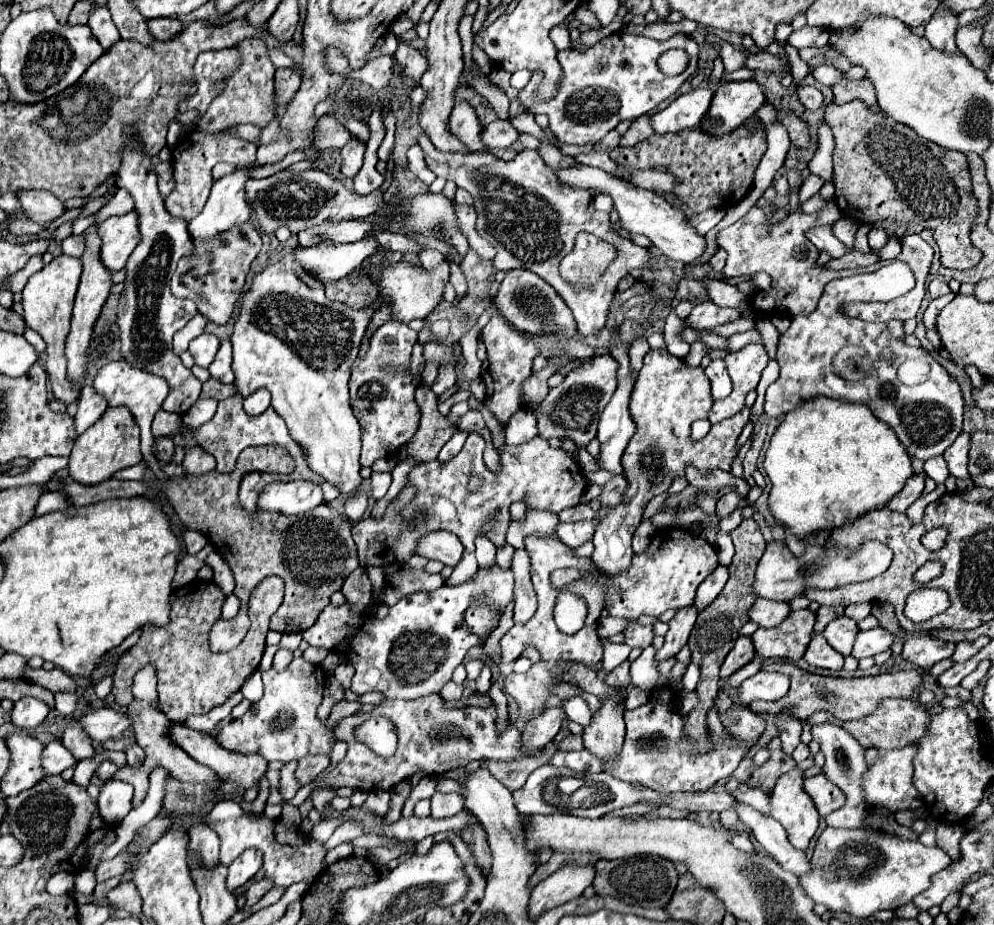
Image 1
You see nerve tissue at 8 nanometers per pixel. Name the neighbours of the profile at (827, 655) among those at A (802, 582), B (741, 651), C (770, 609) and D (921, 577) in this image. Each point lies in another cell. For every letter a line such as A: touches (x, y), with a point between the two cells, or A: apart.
A: apart
B: apart
C: apart
D: apart

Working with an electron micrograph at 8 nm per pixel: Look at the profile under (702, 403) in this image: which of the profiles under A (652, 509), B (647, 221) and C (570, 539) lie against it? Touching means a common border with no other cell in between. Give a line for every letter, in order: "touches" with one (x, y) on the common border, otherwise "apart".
A: touches (650, 500)
B: apart
C: touches (596, 528)

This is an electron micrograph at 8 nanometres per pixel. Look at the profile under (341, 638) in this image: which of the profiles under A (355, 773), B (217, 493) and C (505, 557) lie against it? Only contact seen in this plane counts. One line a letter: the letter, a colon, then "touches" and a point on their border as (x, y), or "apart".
A: touches (412, 699)
B: touches (316, 620)
C: touches (501, 566)

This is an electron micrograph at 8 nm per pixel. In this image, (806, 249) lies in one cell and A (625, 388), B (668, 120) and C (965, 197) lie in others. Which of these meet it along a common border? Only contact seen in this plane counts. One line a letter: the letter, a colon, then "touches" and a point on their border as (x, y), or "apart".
A: apart
B: apart
C: touches (837, 207)

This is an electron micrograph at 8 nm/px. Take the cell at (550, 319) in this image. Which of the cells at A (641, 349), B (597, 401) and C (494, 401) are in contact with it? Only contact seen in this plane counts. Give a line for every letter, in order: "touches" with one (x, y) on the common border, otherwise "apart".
A: apart
B: touches (545, 397)
C: touches (512, 324)

